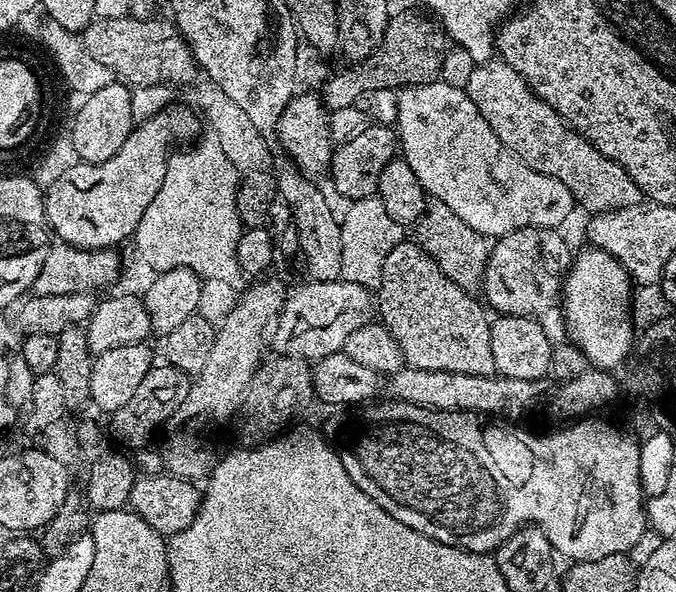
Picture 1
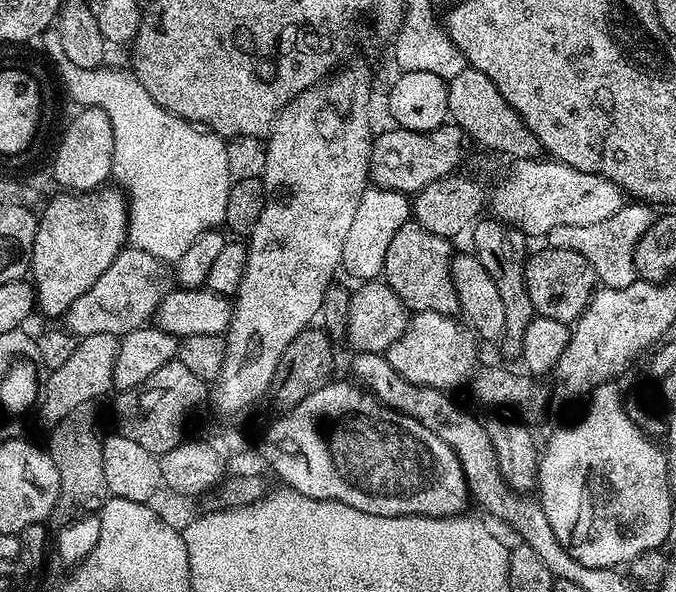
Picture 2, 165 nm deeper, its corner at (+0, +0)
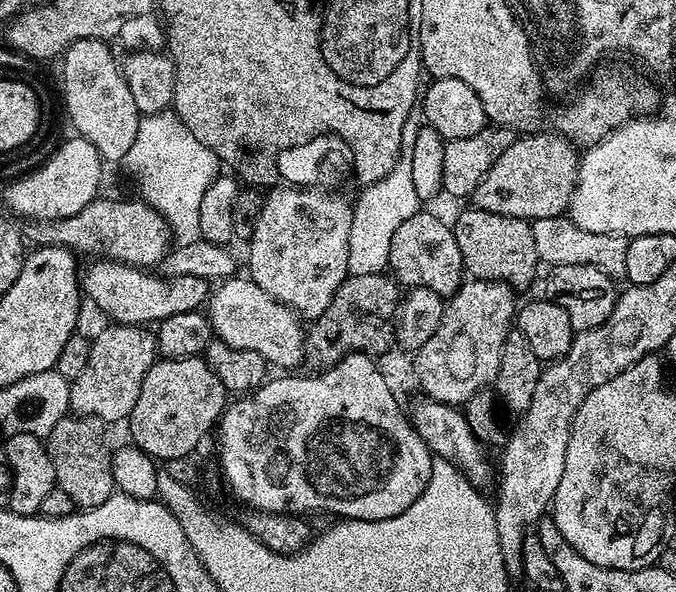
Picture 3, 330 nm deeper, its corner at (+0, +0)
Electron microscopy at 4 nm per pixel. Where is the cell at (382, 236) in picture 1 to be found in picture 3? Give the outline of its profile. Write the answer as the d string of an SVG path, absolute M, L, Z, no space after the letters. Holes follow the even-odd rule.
M409 122L402 130L402 140L400 146L400 156L396 159L396 165L386 178L378 182L367 185L363 189L357 200L352 204L352 221L350 222L350 242L348 243L348 275L357 276L358 274L378 274L388 268L390 258L390 241L394 239L394 230L406 222L415 212L421 211L422 201L418 198L418 190L414 190L413 175L411 174L411 150L415 140L417 125Z

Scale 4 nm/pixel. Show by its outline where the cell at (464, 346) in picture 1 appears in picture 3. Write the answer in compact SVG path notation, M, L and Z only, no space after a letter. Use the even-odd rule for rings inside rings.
M427 210L415 212L406 218L406 222L402 222L402 226L398 226L398 230L394 230L394 239L390 241L388 268L401 285L434 290L434 294L445 298L451 298L460 289L466 276L462 254L458 250L452 228L444 225L434 213Z

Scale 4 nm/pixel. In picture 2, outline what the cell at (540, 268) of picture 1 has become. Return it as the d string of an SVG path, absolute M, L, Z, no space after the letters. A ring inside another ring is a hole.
M547 246L541 252L533 251L524 266L526 290L537 316L554 318L558 322L571 325L588 307L598 281L590 262L574 250L558 250Z

